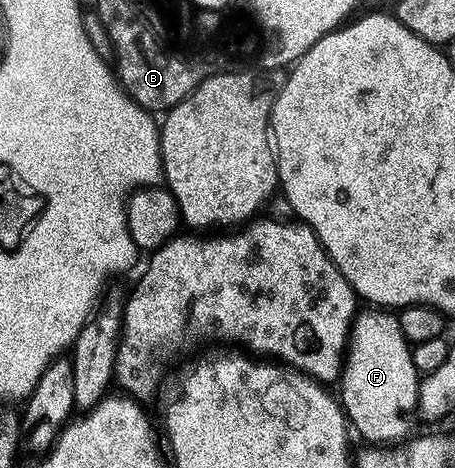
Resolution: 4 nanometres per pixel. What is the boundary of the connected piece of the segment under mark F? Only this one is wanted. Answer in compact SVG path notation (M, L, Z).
M387 309L367 310L371 311L360 310L351 323L351 334L347 337L347 353L343 361L343 373L341 376L343 388L337 391L337 398L343 408L343 414L347 416L348 424L353 428L354 434L356 431L361 438L367 439L363 441L371 445L399 445L412 434L411 426L414 425L415 419L417 420L417 412L419 409L419 381L421 376L417 368L413 365L413 357L411 356L412 344L408 343L405 333L401 333L398 314L392 313Z

